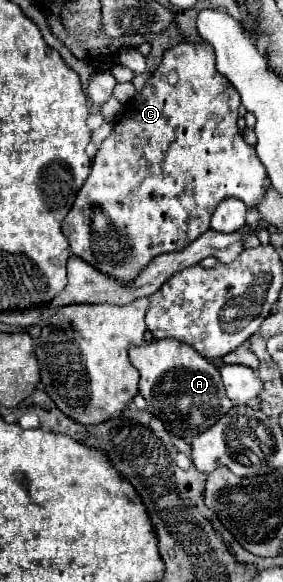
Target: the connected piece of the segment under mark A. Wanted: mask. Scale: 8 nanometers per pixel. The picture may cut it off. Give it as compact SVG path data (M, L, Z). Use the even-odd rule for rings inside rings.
M152 340L142 346L130 346L130 360L140 372L138 386L146 398L146 408L162 420L168 432L186 442L192 442L200 432L214 426L232 408L218 368L188 344L180 344L178 340Z

